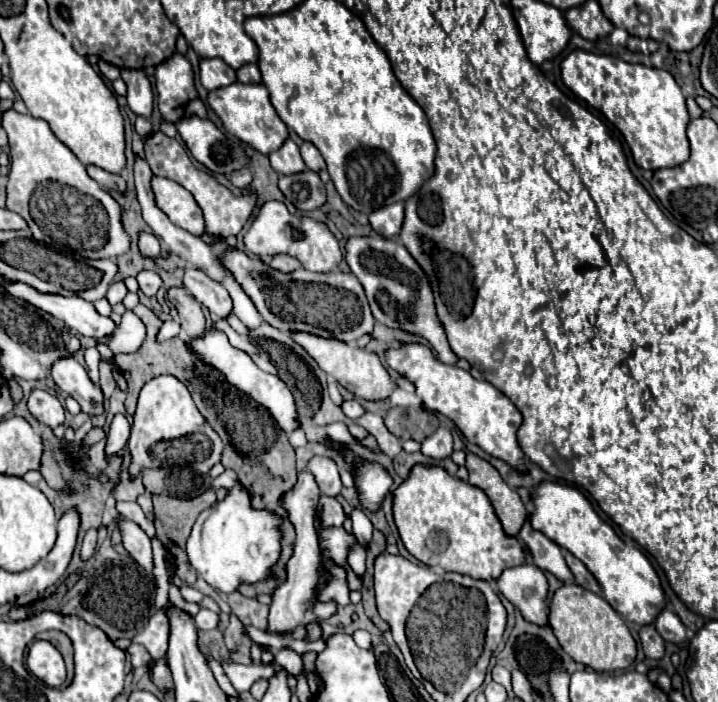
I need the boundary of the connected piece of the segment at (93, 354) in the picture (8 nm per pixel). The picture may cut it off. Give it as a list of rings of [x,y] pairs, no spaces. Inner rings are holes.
[[[89,348],[89,350],[83,350],[85,352],[85,362],[87,362],[87,370],[93,378],[93,382],[99,382],[99,370],[97,370],[97,362],[101,358],[101,354],[97,352],[97,348]]]

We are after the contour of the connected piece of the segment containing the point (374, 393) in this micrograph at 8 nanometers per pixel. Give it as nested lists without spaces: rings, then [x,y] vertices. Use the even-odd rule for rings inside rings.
[[[303,332],[295,334],[293,338],[295,338],[297,344],[301,344],[309,352],[309,356],[319,364],[319,368],[323,372],[333,376],[343,388],[347,388],[357,398],[383,402],[383,400],[387,400],[393,394],[393,390],[397,390],[397,382],[389,376],[387,368],[383,366],[383,362],[379,360],[377,354],[367,352],[363,348],[357,348],[353,344],[345,344],[345,342],[333,340],[333,338],[319,338],[319,336],[303,334]]]

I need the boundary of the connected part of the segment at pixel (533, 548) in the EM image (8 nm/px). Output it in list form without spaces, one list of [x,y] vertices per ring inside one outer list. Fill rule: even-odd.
[[[529,518],[525,520],[525,524],[519,530],[517,538],[527,546],[529,556],[531,556],[535,566],[555,574],[563,582],[573,582],[573,574],[571,574],[571,570],[567,568],[567,564],[563,560],[561,548],[553,540],[549,540],[543,532],[531,528]]]

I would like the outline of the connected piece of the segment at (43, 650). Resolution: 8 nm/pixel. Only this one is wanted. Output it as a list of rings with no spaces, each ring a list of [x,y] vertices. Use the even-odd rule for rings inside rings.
[[[35,642],[29,648],[27,666],[47,686],[61,686],[65,682],[65,662],[51,642]]]

